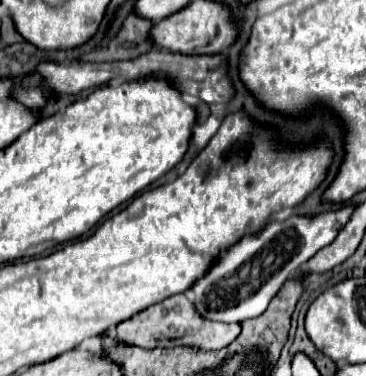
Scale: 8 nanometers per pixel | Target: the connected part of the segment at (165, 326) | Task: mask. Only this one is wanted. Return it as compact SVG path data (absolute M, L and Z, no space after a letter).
M184 293L172 295L140 313L134 317L122 321L116 325L118 331L118 341L120 343L130 343L142 349L156 349L156 347L194 347L200 351L216 351L232 343L240 335L240 325L226 325L226 323L216 323L208 319L200 319L192 311L192 303L186 299Z

